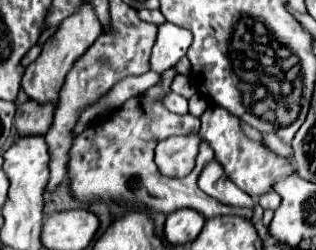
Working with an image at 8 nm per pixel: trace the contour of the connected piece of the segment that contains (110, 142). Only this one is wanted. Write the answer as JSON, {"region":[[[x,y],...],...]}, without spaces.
{"region":[[[169,68],[167,72],[163,72],[163,80],[161,84],[149,88],[145,94],[135,96],[131,100],[127,100],[121,108],[117,108],[109,120],[105,120],[103,124],[91,126],[91,134],[79,134],[73,142],[73,148],[69,152],[71,160],[69,160],[69,180],[71,180],[71,192],[73,196],[77,196],[79,200],[95,200],[95,198],[103,198],[103,200],[133,200],[143,204],[151,204],[155,210],[171,214],[173,210],[179,208],[193,208],[197,212],[201,212],[205,218],[213,218],[213,216],[223,216],[223,214],[239,214],[243,218],[251,218],[251,210],[249,208],[237,208],[237,206],[225,206],[221,202],[217,202],[215,198],[207,196],[199,186],[197,186],[197,176],[203,168],[203,164],[207,164],[207,160],[213,158],[213,152],[209,148],[209,144],[203,140],[203,144],[199,146],[197,158],[195,158],[195,168],[191,170],[189,176],[185,178],[167,178],[159,172],[159,168],[153,162],[153,150],[157,146],[159,140],[167,138],[167,136],[177,136],[177,134],[195,134],[199,132],[199,118],[185,114],[173,114],[167,112],[167,108],[163,108],[161,104],[161,96],[169,92],[171,80],[175,76],[175,70]]]}

